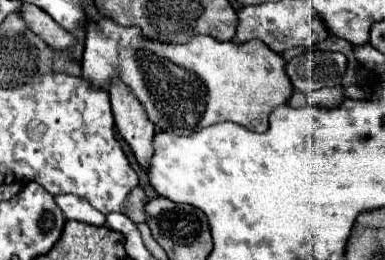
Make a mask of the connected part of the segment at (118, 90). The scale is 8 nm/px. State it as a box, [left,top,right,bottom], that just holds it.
[108,80,154,172]

